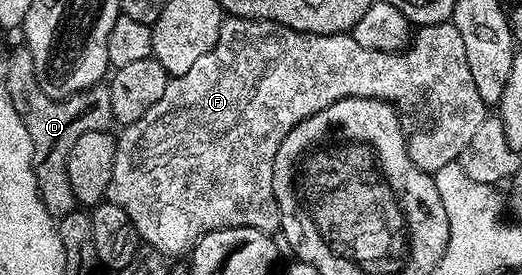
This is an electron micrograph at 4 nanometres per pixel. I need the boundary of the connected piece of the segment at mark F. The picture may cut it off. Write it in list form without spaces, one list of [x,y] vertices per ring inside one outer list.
[[[224,17],[221,24],[221,32],[217,36],[217,44],[189,72],[172,77],[168,81],[161,100],[141,116],[133,124],[122,127],[117,138],[116,158],[113,164],[112,179],[109,181],[106,193],[106,201],[125,208],[125,216],[133,224],[140,239],[146,245],[160,250],[163,254],[174,256],[174,254],[186,255],[192,249],[194,243],[198,242],[204,234],[220,230],[221,228],[257,228],[258,230],[274,231],[277,226],[277,207],[273,196],[273,164],[277,156],[277,148],[281,148],[281,140],[301,120],[329,108],[342,98],[379,98],[382,102],[388,102],[394,107],[395,113],[399,115],[399,123],[403,125],[403,132],[407,141],[407,154],[417,164],[417,168],[434,172],[445,168],[445,164],[456,161],[463,149],[473,140],[477,128],[481,128],[483,121],[489,116],[489,106],[481,100],[477,94],[477,88],[470,78],[469,63],[465,56],[465,47],[458,35],[457,28],[448,20],[436,26],[421,26],[414,31],[413,41],[402,52],[391,53],[389,51],[373,51],[363,48],[357,44],[350,33],[345,34],[306,34],[300,30],[294,30],[280,22],[270,22],[260,18],[232,18]]]

